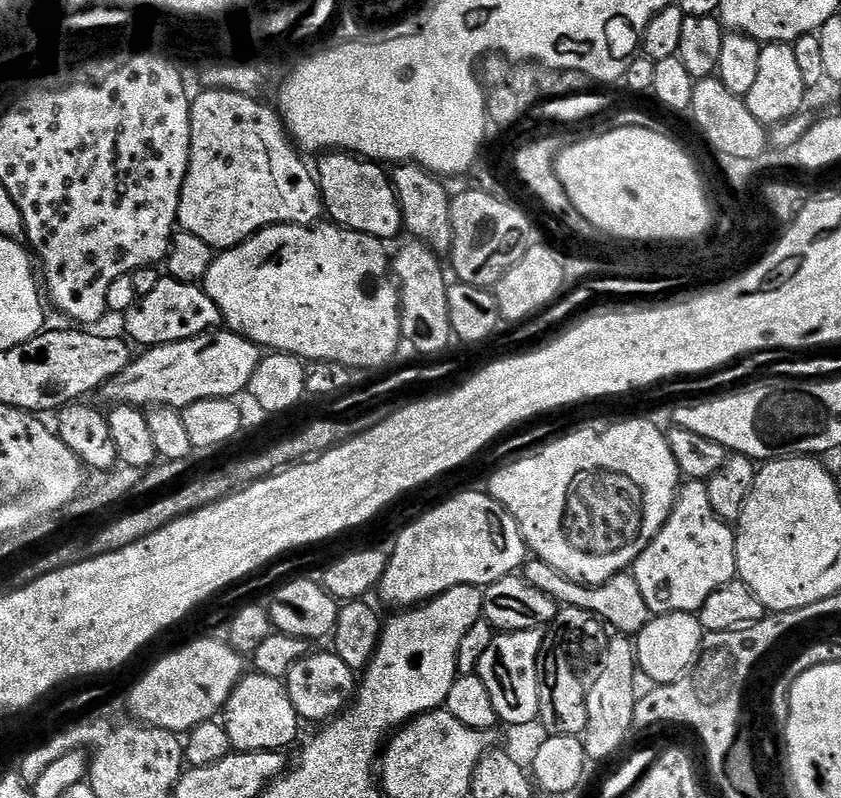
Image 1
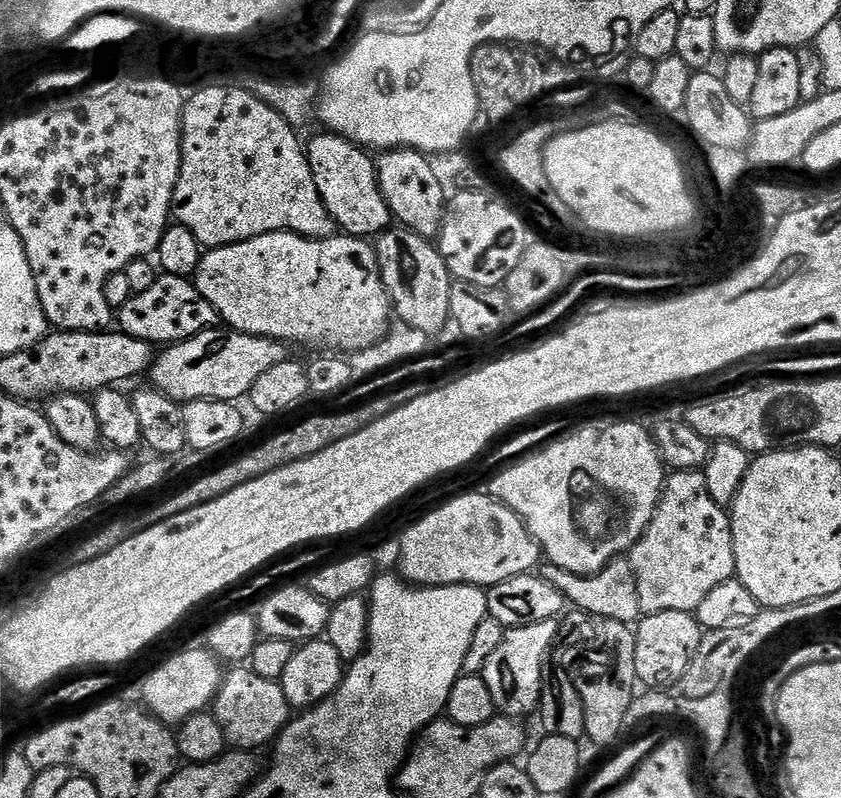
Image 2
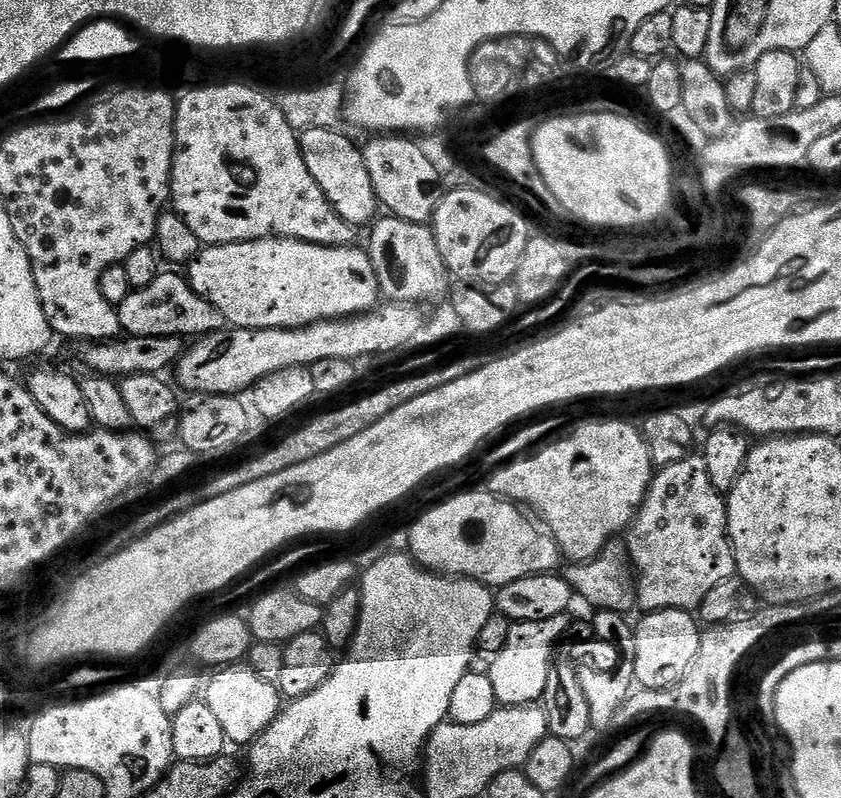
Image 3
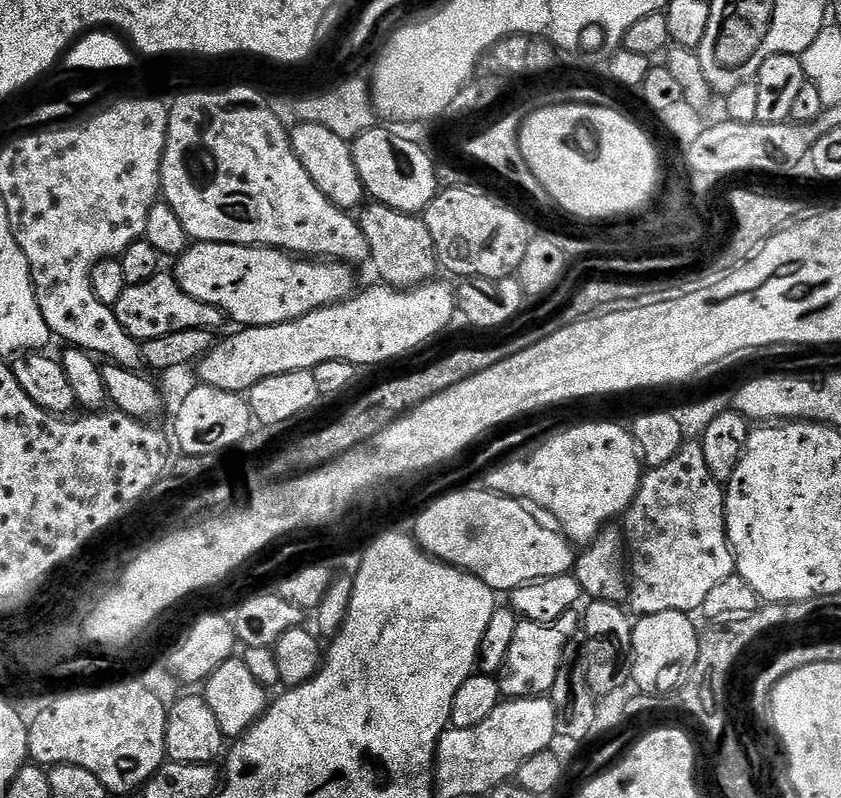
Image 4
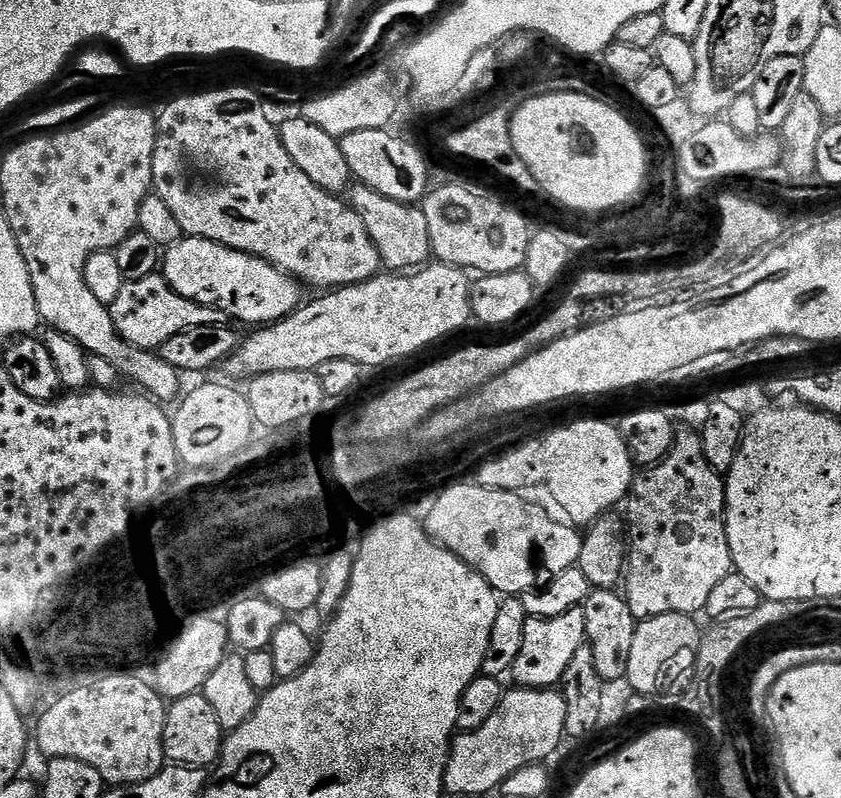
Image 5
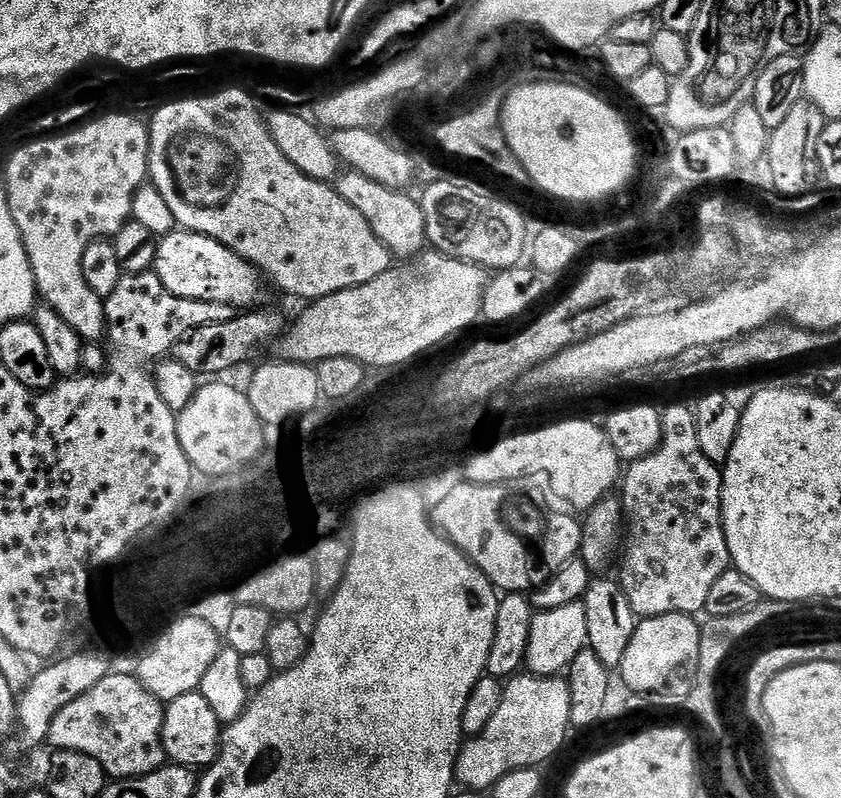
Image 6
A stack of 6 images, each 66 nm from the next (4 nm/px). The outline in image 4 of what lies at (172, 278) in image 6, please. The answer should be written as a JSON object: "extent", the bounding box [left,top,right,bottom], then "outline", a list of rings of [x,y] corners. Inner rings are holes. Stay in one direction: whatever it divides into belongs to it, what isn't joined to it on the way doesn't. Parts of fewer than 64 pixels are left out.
{"extent":[174,243,357,328],"outline":[[[193,243],[175,261],[174,275],[182,290],[198,302],[219,308],[236,326],[257,328],[285,324],[326,304],[339,304],[357,291],[356,276],[343,262],[293,259],[277,248],[251,248],[241,244]]]}

